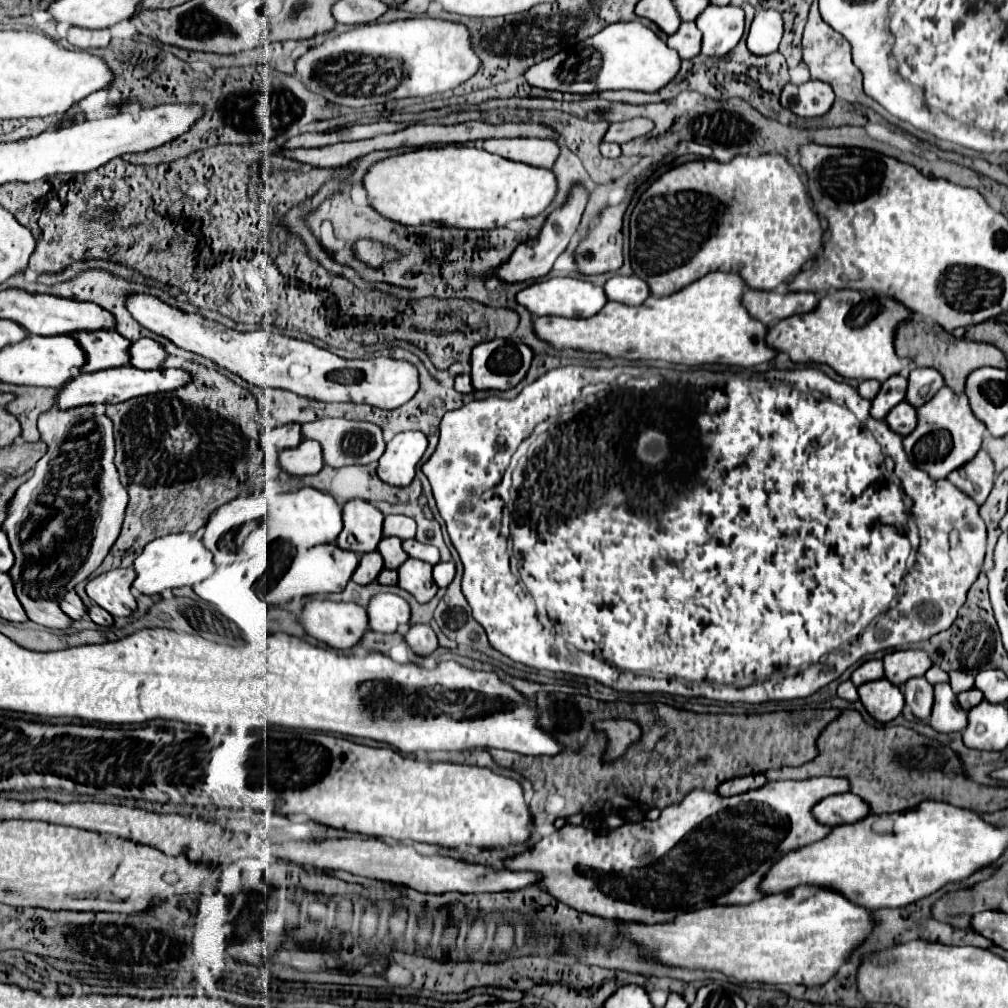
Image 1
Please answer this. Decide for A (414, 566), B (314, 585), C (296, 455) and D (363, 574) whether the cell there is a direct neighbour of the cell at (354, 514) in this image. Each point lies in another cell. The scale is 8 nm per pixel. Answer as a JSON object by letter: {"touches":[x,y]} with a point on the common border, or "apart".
{"A":"apart","B":{"touches":[346,549]},"C":"apart","D":{"touches":[367,552]}}

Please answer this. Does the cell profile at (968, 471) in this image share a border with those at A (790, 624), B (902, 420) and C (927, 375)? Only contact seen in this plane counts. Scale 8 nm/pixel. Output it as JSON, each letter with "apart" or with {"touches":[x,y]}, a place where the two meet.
{"A":{"touches":[962,491]},"B":"apart","C":"apart"}

